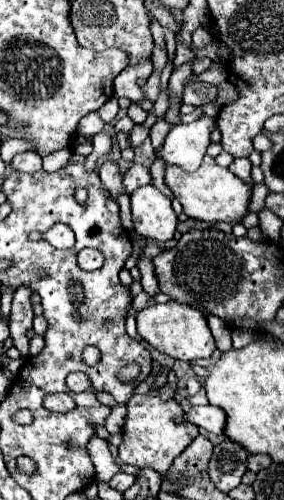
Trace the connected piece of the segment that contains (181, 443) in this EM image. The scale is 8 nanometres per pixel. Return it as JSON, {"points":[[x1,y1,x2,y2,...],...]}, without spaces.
{"points":[[153,389,153,397,149,395,133,395,127,403,127,421,123,429,123,443,119,445,119,457,123,463,135,465,139,469,149,467,157,473,165,475,169,465,185,447,199,435,199,429,191,423,185,423,181,405,171,399,163,401,159,397,159,391]]}

